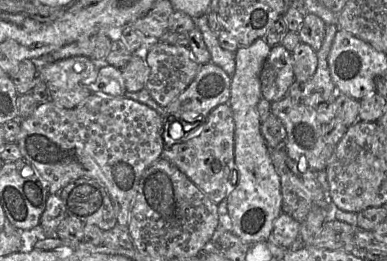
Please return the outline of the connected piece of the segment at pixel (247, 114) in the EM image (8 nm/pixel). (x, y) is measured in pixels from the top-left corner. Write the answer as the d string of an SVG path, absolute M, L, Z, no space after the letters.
M264 38L235 52L235 72L231 78L229 104L233 112L234 168L230 176L230 190L226 197L230 230L247 242L269 240L275 219L282 213L281 181L273 165L270 148L261 131L257 105L262 98L260 74L271 47Z

